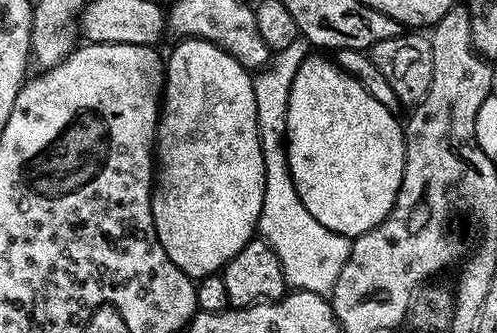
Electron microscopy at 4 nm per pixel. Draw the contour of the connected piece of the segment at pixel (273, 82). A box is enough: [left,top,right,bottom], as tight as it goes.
[254,40,350,296]

